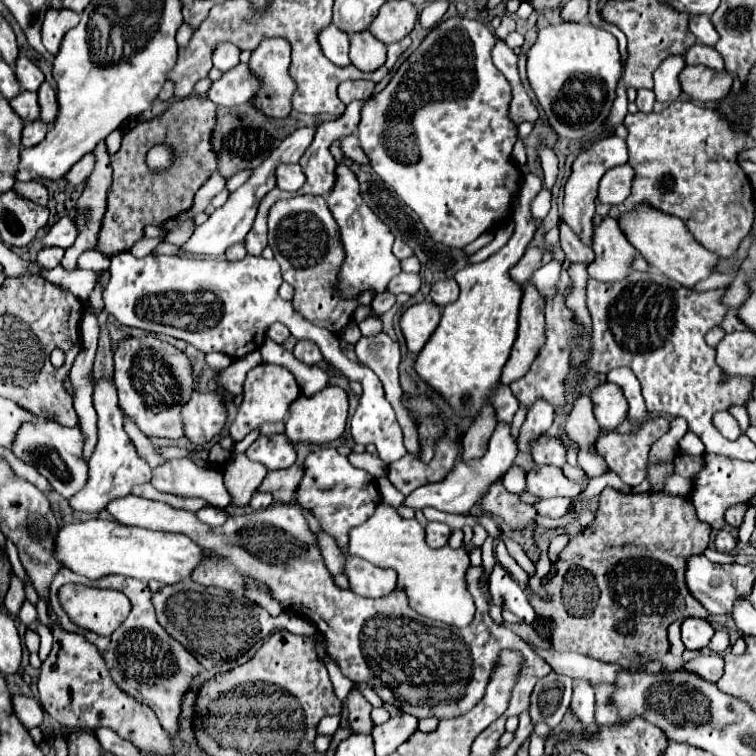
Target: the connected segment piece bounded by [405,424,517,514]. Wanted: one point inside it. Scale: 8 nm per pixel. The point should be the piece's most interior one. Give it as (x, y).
(466, 484)

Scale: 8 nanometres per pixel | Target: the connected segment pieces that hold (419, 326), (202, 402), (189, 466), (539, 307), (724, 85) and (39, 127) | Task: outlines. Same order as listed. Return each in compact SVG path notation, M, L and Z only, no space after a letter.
M419 302L405 310L401 316L401 330L407 340L407 348L413 354L419 354L435 332L441 320L441 308L433 302Z
M195 392L189 404L183 408L185 436L195 446L205 446L213 436L221 434L227 420L223 398L215 392L199 394Z
M189 458L165 460L153 468L151 484L159 492L183 498L201 498L207 506L226 508L231 503L231 495L223 483L221 464L197 466Z
M533 286L525 288L525 296L521 300L519 312L519 334L513 344L511 356L503 366L501 384L511 384L513 380L521 378L531 362L537 358L539 350L545 346L545 302L537 296Z
M685 66L681 76L681 88L693 102L723 100L733 84L729 72L715 72L707 66Z
M33 120L33 122L25 124L21 144L27 146L27 148L33 146L33 144L39 144L45 138L45 132L47 132L47 124L43 120Z

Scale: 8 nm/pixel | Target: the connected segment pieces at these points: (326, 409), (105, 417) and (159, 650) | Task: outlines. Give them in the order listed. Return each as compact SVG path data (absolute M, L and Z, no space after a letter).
M327 386L315 396L299 396L295 404L289 408L287 424L285 424L285 434L291 442L305 442L305 444L329 444L337 440L347 422L347 392L337 388L337 386Z
M105 378L97 384L93 392L93 404L99 416L99 442L89 460L89 476L85 488L69 498L69 506L83 514L97 514L105 508L109 496L127 496L131 494L133 486L149 482L149 464L137 454L137 448L123 430L123 412L117 404L117 390L113 380Z
M61 568L49 586L49 604L55 610L59 608L59 604L57 604L59 586L63 586L67 582L77 582L77 580L81 584L95 584L97 588L119 590L129 598L129 602L131 602L131 618L129 620L125 620L107 638L97 636L93 632L85 632L85 638L93 646L99 648L113 682L123 692L133 696L135 700L157 710L155 714L157 714L163 730L169 732L171 736L175 736L179 732L179 716L181 716L183 696L191 688L191 682L199 676L199 662L177 640L173 640L165 632L165 628L157 622L155 608L151 604L151 590L141 580L133 580L133 578L125 578L125 576L105 576L101 580L85 580L81 576L73 576L67 568Z

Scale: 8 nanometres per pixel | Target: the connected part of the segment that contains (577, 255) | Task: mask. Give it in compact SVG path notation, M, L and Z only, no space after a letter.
M559 224L559 240L561 240L561 248L567 254L567 258L571 262L579 262L579 264L591 264L595 260L595 252L591 246L585 246L579 236L567 226L567 224Z

